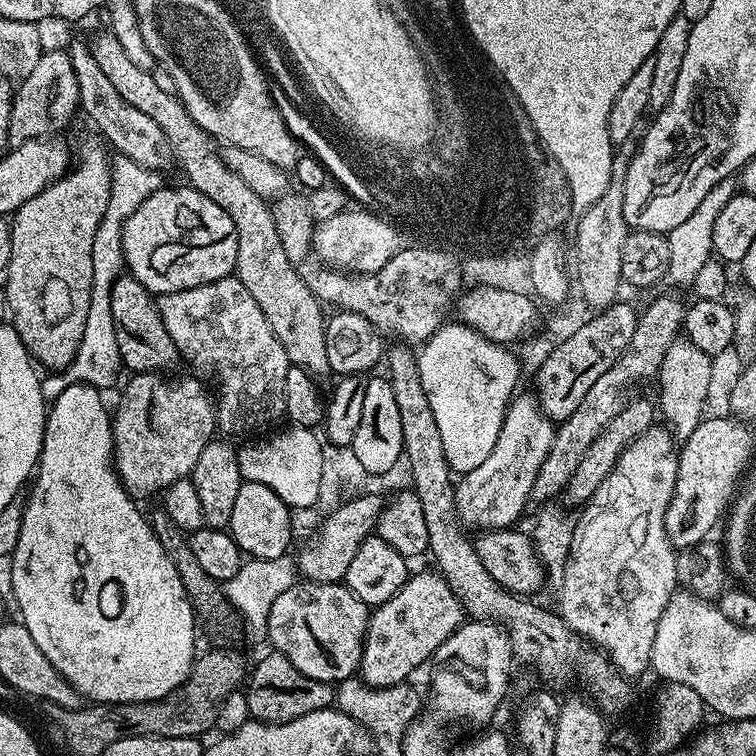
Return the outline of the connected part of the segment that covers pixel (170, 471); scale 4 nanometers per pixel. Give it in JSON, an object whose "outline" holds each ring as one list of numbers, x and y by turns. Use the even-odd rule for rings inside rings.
{"outline":[[137,372,131,377,133,380,125,386,124,393,120,396,120,405,114,408,114,415,112,416,112,458,116,466,116,472,120,476,120,485,127,490,129,496,141,498,140,496,150,496,154,492,160,494,174,482,189,479,199,456,202,454,202,450,206,450,206,446,217,435,218,425,213,393,211,391,208,393,204,389,202,381,195,380,195,378,200,378,197,378,195,375,192,376,184,376,181,380,167,380,169,377,159,372]]}

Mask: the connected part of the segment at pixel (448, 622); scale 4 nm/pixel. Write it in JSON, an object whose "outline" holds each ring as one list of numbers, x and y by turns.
{"outline":[[439,571,416,572,386,602,375,605,368,617,368,633,358,669,359,679,372,688,405,683,415,668,431,661,432,655,465,623,466,613,454,590]]}

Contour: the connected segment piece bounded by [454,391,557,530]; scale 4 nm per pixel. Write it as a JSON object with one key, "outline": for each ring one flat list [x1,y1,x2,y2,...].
{"outline":[[531,391,522,392,513,395,498,442,494,442,494,450,490,450,486,462,463,473,455,485,456,513,465,529,511,528,523,514,524,507,529,507,532,487,538,478,538,470,542,470,542,462,546,462,546,456,550,454,557,425,541,410,539,400]]}

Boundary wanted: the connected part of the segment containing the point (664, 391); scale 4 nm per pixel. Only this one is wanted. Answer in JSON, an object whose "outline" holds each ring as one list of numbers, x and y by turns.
{"outline":[[681,334,674,342,670,342,670,350,666,352,666,358,662,360,658,373,658,412,677,441,683,442,690,434,694,434,700,421,705,419,704,403,707,402,708,391,712,388,712,364,713,357,698,350,698,346,694,346,694,342,690,342,687,336]]}

